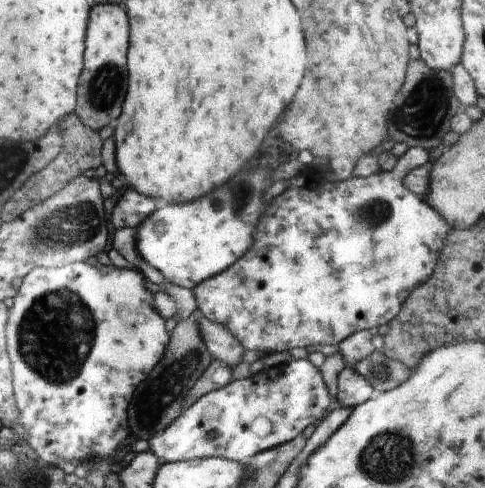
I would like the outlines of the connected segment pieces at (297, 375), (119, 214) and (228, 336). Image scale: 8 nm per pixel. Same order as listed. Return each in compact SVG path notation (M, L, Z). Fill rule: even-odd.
M308 359L264 368L196 400L166 430L148 440L149 450L167 463L222 457L244 465L259 452L290 442L310 424L318 424L330 401L320 369Z
M128 187L114 207L111 214L112 224L116 229L138 228L148 216L154 214L156 208L158 208L156 198L142 196L134 188Z
M199 313L196 314L196 324L212 359L226 363L229 367L231 364L241 362L244 354L243 346L226 326L210 322Z

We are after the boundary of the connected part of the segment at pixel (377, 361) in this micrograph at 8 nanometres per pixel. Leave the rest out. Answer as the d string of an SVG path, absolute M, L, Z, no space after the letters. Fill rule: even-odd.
M380 334L374 335L372 345L376 350L364 360L360 360L356 366L351 366L373 386L375 393L379 394L404 384L413 373L402 361L388 358L382 352L384 337Z

